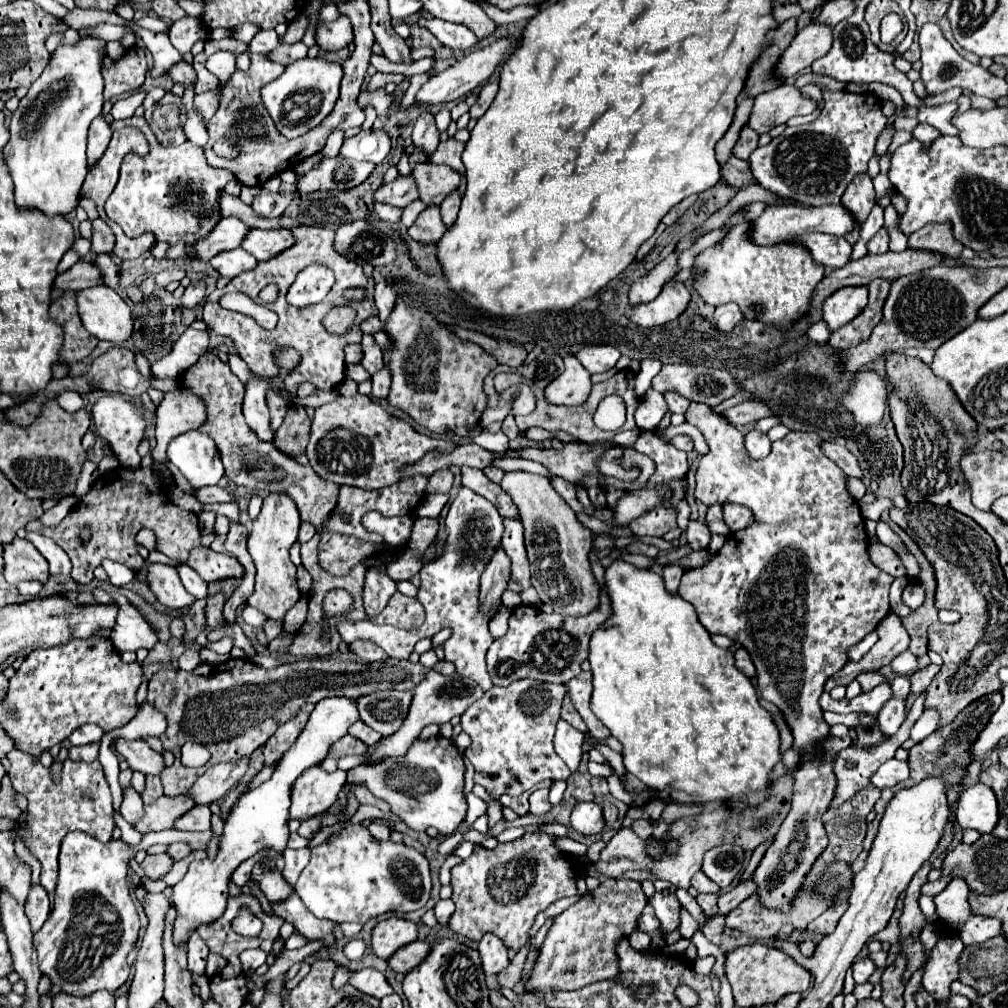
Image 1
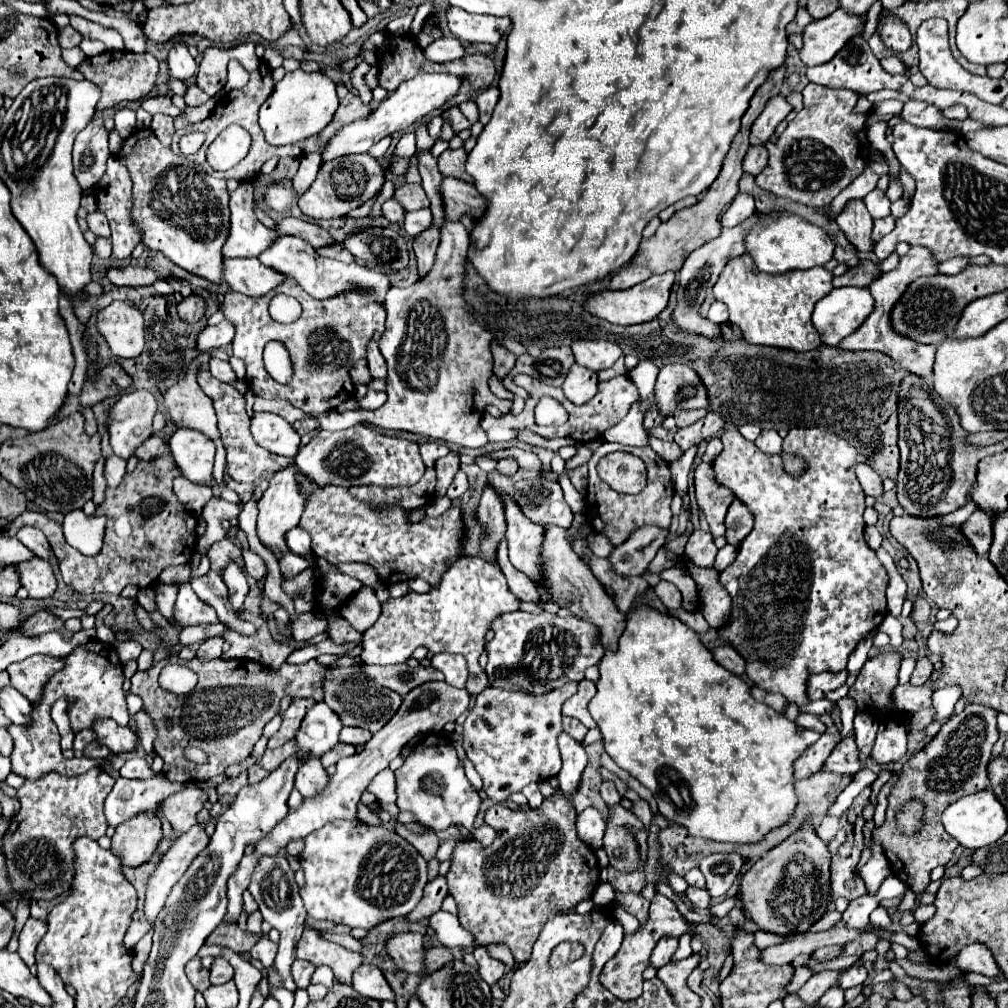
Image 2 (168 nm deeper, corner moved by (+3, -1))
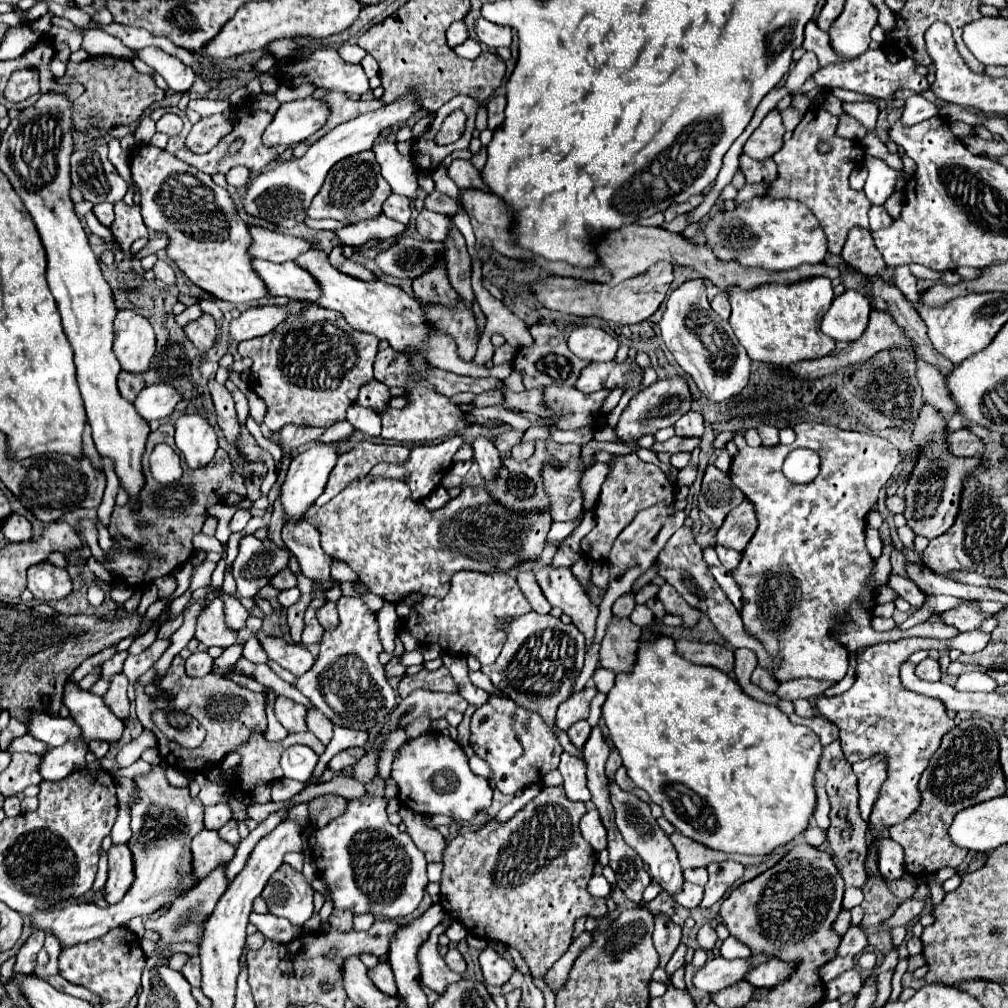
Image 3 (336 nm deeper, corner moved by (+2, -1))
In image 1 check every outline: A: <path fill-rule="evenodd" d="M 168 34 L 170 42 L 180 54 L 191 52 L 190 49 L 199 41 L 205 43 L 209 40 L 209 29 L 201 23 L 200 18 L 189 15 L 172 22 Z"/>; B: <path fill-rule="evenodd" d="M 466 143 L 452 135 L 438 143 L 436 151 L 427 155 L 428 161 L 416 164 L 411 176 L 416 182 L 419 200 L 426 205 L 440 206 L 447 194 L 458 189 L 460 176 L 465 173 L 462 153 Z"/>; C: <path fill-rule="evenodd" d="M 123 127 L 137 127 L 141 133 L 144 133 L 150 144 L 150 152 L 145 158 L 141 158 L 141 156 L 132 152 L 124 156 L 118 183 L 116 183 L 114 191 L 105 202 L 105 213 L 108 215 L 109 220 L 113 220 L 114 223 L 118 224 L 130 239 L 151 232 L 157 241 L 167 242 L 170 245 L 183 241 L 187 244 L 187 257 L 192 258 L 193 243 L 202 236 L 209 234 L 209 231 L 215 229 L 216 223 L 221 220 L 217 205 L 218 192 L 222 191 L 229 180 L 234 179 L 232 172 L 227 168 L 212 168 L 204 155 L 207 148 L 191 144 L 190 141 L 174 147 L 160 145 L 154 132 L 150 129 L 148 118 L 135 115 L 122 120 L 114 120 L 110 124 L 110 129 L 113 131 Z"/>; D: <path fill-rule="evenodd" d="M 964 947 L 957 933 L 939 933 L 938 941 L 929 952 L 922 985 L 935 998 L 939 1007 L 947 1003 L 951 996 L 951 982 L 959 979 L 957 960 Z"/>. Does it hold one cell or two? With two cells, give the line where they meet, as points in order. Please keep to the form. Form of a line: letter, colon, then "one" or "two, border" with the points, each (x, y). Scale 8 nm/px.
A: one
B: two, border (428, 161), (449, 165), (460, 175)
C: one
D: one

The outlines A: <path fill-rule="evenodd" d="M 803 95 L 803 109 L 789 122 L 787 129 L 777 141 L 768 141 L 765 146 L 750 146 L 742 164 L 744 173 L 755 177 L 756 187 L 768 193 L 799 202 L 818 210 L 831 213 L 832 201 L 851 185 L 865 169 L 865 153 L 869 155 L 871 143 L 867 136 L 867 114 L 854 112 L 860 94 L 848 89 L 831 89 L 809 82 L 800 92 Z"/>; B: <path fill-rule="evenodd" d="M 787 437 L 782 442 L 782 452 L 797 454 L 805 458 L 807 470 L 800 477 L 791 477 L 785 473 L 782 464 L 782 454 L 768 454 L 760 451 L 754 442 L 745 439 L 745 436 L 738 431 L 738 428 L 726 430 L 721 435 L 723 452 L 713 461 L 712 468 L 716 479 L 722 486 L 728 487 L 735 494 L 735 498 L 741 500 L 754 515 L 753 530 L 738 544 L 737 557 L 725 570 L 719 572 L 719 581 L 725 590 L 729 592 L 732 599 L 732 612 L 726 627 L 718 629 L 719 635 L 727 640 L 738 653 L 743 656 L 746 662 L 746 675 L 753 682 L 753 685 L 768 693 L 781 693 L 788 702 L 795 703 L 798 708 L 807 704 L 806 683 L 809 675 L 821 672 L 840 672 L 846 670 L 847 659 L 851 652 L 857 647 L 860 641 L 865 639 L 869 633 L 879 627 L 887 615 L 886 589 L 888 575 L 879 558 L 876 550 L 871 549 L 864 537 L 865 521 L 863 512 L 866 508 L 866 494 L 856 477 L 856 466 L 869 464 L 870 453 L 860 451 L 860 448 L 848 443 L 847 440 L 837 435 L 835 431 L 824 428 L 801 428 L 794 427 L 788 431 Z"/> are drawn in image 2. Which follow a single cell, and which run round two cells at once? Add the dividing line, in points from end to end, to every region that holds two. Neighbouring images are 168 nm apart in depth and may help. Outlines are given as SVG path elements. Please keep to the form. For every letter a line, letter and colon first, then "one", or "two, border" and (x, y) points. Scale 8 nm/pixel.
A: two, border (765, 146), (768, 153), (767, 164), (754, 176)
B: one

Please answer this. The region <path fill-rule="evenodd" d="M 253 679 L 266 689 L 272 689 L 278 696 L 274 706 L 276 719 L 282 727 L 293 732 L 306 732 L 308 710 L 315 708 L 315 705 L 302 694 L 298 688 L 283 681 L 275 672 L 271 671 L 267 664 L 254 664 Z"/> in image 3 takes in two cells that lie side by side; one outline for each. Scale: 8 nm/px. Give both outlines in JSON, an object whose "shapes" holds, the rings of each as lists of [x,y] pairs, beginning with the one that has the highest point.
{"shapes":[[[[254,664],[253,679],[266,689],[272,689],[277,696],[284,696],[293,699],[297,703],[301,703],[307,707],[307,710],[315,708],[315,705],[302,694],[298,688],[290,683],[283,681],[275,672],[271,671],[267,664]]],[[[278,696],[275,702],[276,719],[280,721],[279,723],[286,731],[289,731],[289,734],[309,731],[307,726],[308,710],[305,705],[284,696]]]]}

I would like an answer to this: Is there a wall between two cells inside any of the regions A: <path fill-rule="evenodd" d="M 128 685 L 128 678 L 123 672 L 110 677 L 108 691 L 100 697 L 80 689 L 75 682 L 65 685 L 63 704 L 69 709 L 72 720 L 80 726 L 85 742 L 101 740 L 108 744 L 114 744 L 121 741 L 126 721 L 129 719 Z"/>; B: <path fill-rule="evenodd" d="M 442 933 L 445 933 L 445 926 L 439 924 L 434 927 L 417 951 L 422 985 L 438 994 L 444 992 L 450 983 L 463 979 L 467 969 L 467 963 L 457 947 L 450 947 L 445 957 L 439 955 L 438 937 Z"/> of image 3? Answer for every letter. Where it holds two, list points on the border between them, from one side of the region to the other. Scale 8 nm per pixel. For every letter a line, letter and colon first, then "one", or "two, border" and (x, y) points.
A: two, border (101, 696), (102, 701), (125, 722)
B: two, border (443, 957), (445, 963), (452, 970), (462, 974)

